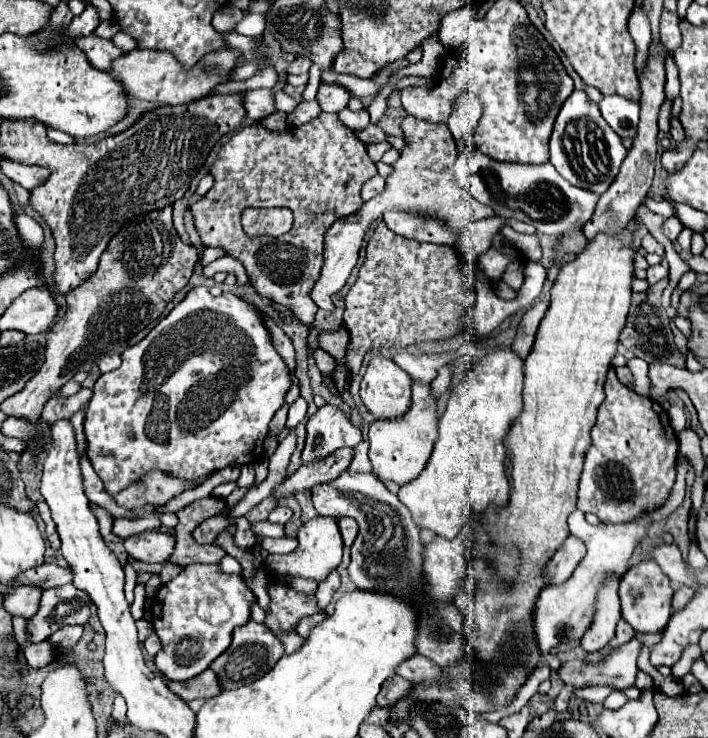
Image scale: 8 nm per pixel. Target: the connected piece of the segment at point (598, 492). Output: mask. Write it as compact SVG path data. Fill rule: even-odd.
M615 368L607 372L605 400L599 406L597 422L591 430L591 438L593 444L585 454L585 466L579 486L577 508L581 512L595 514L603 524L619 524L637 518L647 508L661 506L669 498L669 492L675 484L675 464L679 456L679 442L669 424L669 414L653 398L641 396L631 388L627 388L625 384L621 384L619 378L615 376Z

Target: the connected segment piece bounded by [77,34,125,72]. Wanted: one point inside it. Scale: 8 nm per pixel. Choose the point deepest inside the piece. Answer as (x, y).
(100, 52)

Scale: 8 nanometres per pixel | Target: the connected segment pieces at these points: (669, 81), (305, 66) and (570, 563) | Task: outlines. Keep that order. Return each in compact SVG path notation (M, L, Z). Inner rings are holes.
M668 56L665 60L666 83L665 94L667 97L674 100L680 92L680 81L678 68L672 56Z
M295 58L295 60L289 64L287 72L289 72L289 74L307 74L309 68L311 68L311 62L307 62L307 58Z
M569 536L547 564L545 578L549 578L549 584L565 582L583 558L585 558L585 544L579 538Z

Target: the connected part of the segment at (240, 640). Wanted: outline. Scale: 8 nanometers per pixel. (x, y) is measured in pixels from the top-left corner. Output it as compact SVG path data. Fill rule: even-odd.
M249 620L247 624L233 630L231 646L211 664L211 670L215 670L215 674L219 676L219 684L223 690L233 690L233 688L241 688L243 684L251 684L259 680L277 664L277 660L283 654L285 650L281 640L265 624L257 624Z

